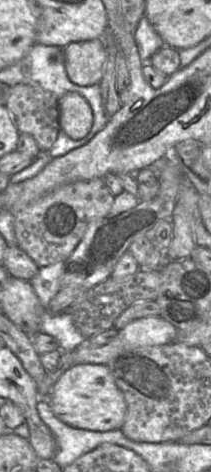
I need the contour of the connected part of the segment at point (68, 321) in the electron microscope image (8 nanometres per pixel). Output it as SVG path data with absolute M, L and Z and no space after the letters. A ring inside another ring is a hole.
M46 310L41 317L40 332L54 337L61 351L73 351L87 340L76 328L72 314L55 314Z

